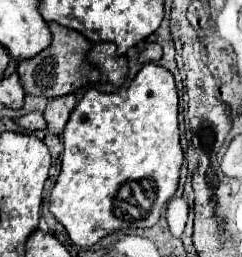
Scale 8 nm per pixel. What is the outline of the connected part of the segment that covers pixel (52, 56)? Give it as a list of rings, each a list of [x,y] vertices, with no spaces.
[[[56,22],[50,24],[50,30],[52,30],[52,44],[46,50],[42,50],[38,56],[34,56],[30,60],[22,60],[16,68],[16,72],[20,76],[20,82],[26,90],[26,94],[46,96],[46,98],[52,100],[52,98],[58,98],[58,96],[72,94],[78,88],[86,86],[90,82],[88,78],[90,78],[90,72],[94,68],[86,60],[88,52],[92,50],[92,42],[86,40],[86,36],[82,36],[76,30],[64,28]]]

